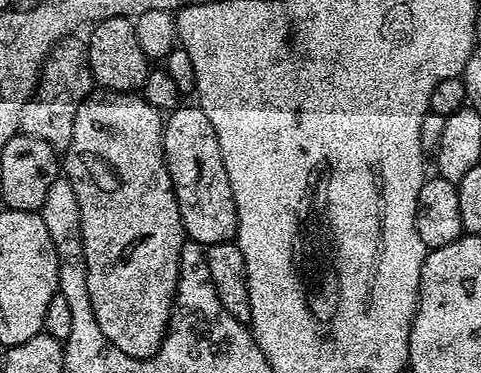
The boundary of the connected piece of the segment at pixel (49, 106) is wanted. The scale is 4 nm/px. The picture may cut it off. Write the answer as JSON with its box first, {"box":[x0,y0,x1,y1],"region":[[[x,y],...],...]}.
{"box":[21,37,95,152],"region":[[[67,37],[53,47],[42,65],[36,97],[32,97],[22,110],[21,134],[40,137],[48,141],[55,151],[65,152],[72,141],[72,125],[80,105],[95,90],[94,74],[90,72],[90,52],[87,44],[78,37]]]}

